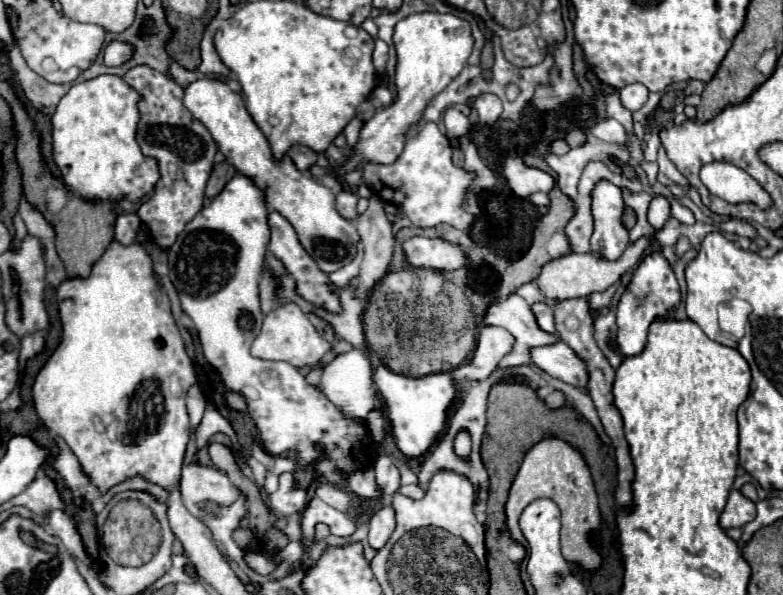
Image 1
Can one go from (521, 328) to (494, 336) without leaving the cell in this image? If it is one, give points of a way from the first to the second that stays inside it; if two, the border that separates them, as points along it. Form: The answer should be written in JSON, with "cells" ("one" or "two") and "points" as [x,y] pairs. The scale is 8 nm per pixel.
{"cells":"two","points":[[484,324],[501,326],[508,330],[512,336],[515,336],[514,349],[499,363],[497,368]]}

